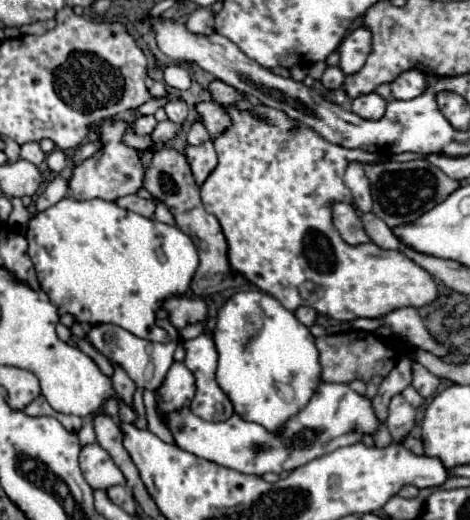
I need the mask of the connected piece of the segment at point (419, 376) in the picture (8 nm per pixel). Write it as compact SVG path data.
M413 362L413 388L423 396L429 398L433 396L433 392L439 386L439 378L433 376L425 366L421 366L419 362Z

